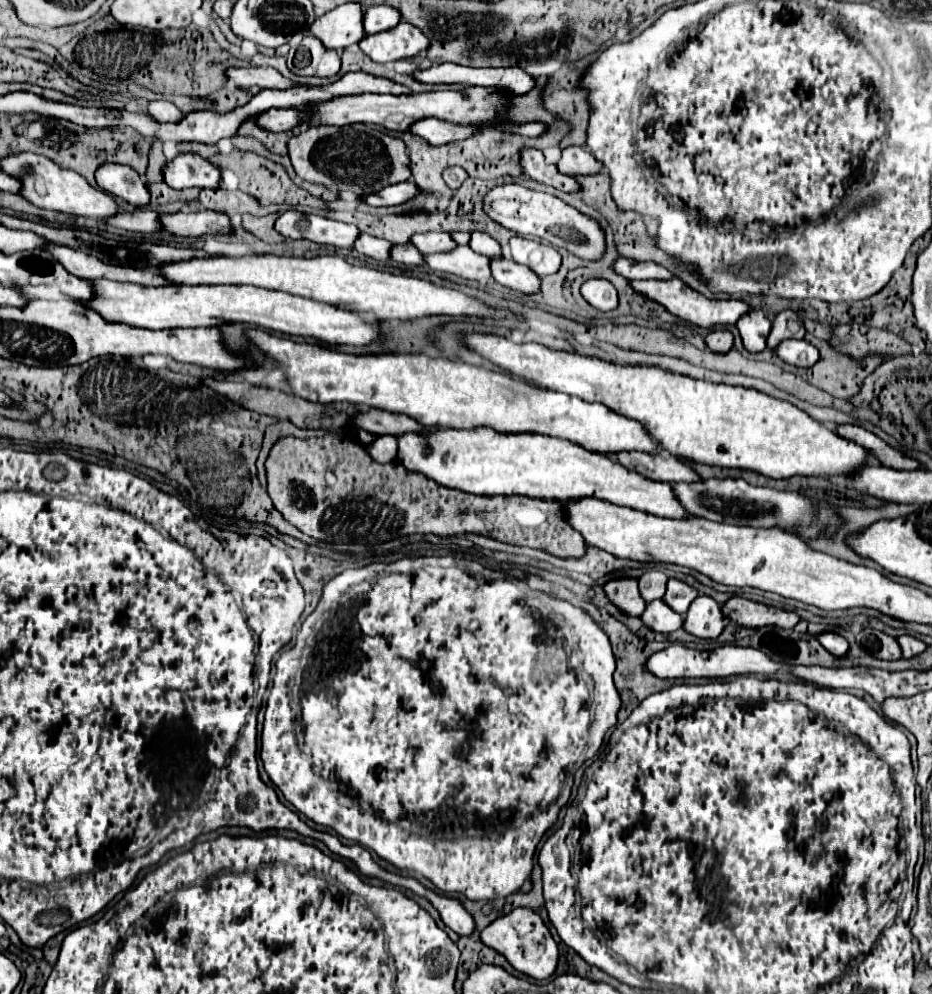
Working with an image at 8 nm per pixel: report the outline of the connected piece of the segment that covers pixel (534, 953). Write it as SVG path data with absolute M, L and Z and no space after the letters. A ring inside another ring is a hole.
M514 908L510 914L498 916L492 924L488 924L480 932L480 940L498 950L508 958L508 962L518 970L532 978L548 978L558 964L558 946L548 930L548 926L542 922L542 918L532 908Z

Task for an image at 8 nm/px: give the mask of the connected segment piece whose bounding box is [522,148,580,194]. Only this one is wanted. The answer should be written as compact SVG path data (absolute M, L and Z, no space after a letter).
M526 148L522 152L522 170L526 176L530 176L532 180L538 180L546 186L552 186L556 190L562 190L562 192L572 192L572 194L578 194L580 186L576 182L574 176L566 176L566 174L560 174L558 168L554 164L548 164L544 160L544 154L540 150L534 150L534 148Z

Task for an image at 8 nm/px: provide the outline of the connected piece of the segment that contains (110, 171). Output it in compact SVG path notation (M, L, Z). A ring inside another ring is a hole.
M102 164L96 170L96 182L102 190L134 204L144 206L150 202L150 192L146 184L142 184L136 170L124 164Z

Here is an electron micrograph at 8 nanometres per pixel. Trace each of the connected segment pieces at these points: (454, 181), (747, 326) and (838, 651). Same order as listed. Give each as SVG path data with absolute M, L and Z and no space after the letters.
M454 166L454 168L446 168L446 170L444 170L444 182L446 182L448 188L452 188L452 190L458 190L458 186L462 186L462 182L464 182L466 178L468 178L468 174L466 174L464 168Z
M752 310L752 312L744 314L736 322L736 328L740 330L744 348L748 352L762 352L766 348L766 336L770 332L770 326L772 326L770 320L758 310Z
M820 632L818 642L834 656L844 656L848 652L848 642L838 632Z

